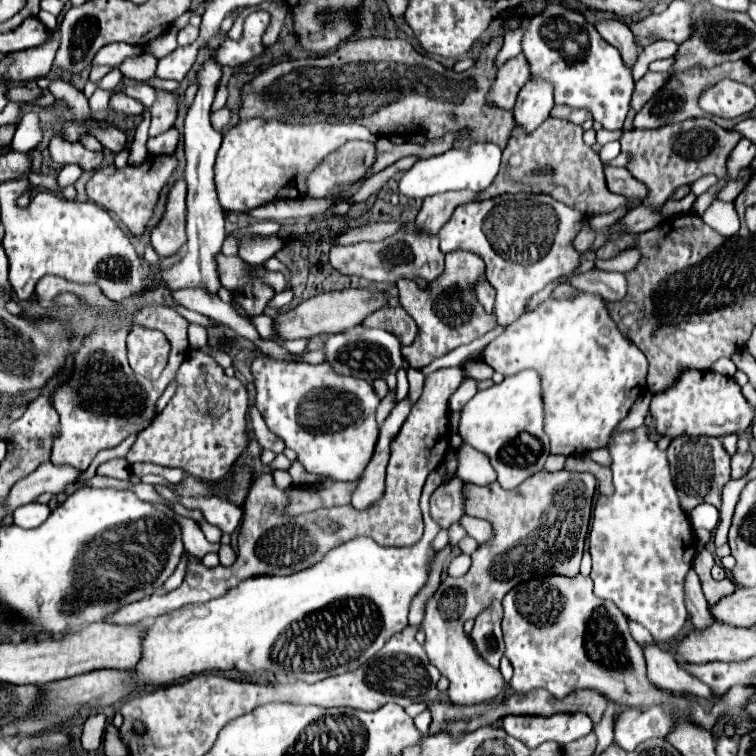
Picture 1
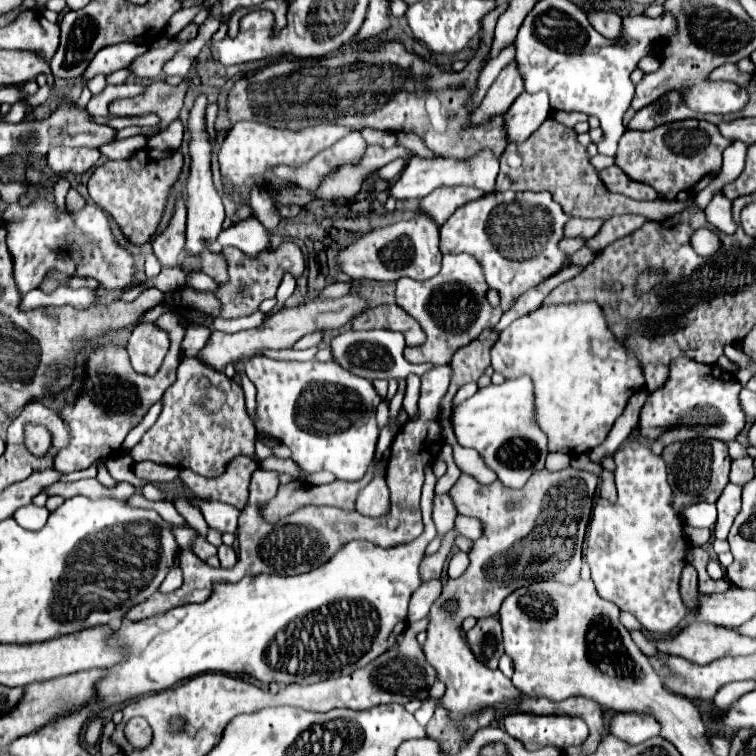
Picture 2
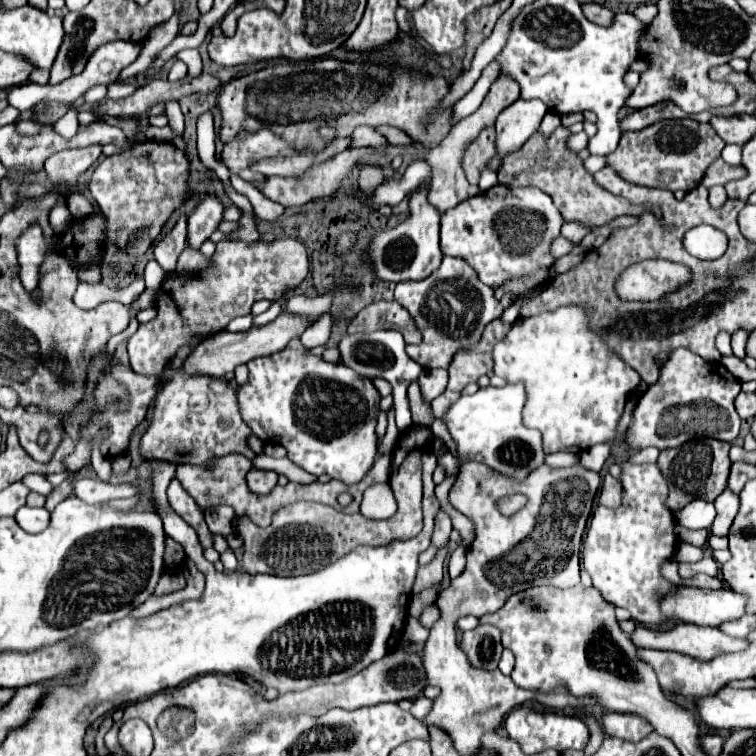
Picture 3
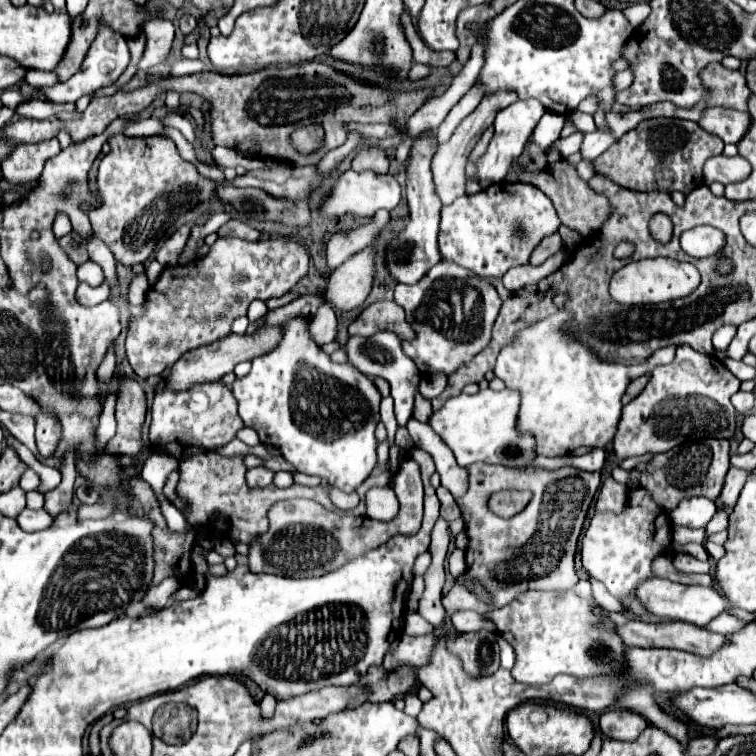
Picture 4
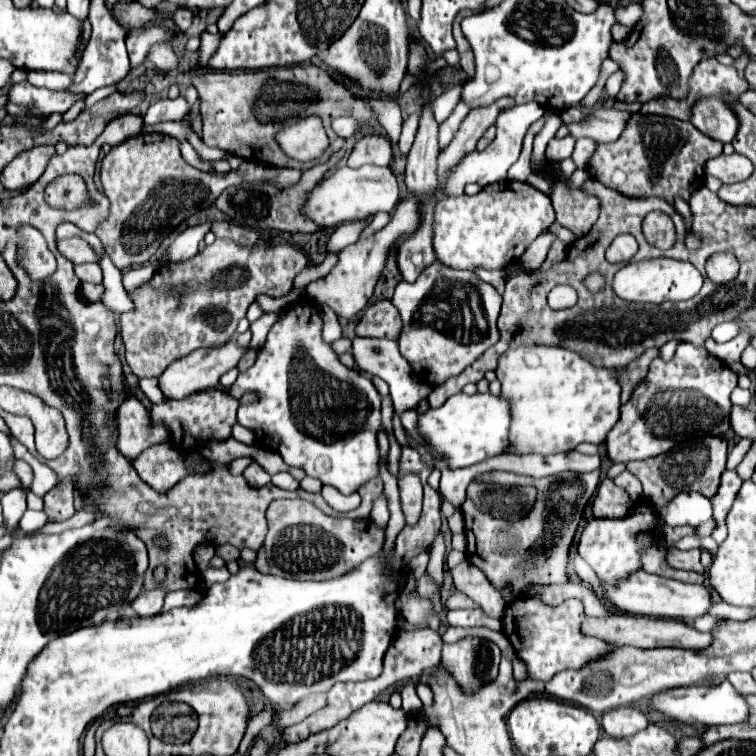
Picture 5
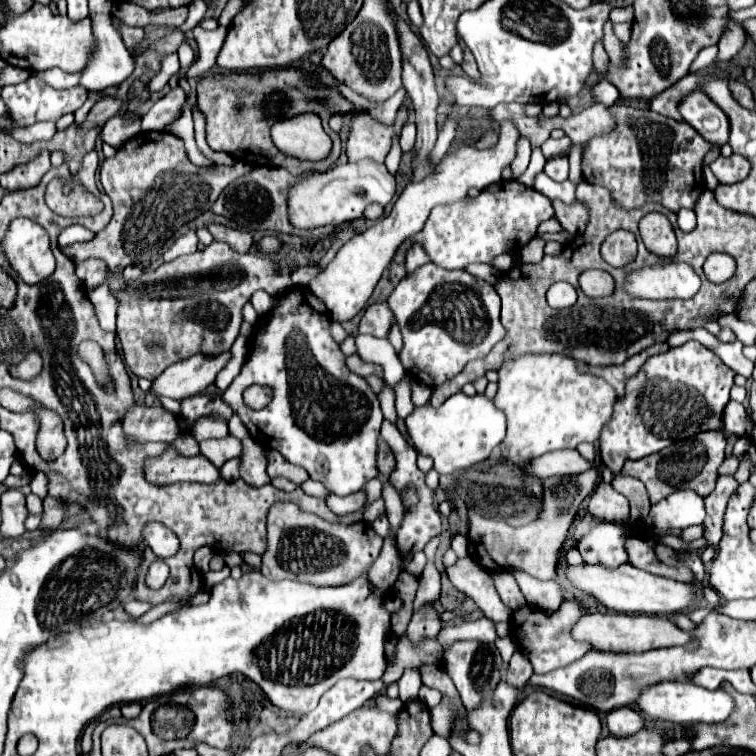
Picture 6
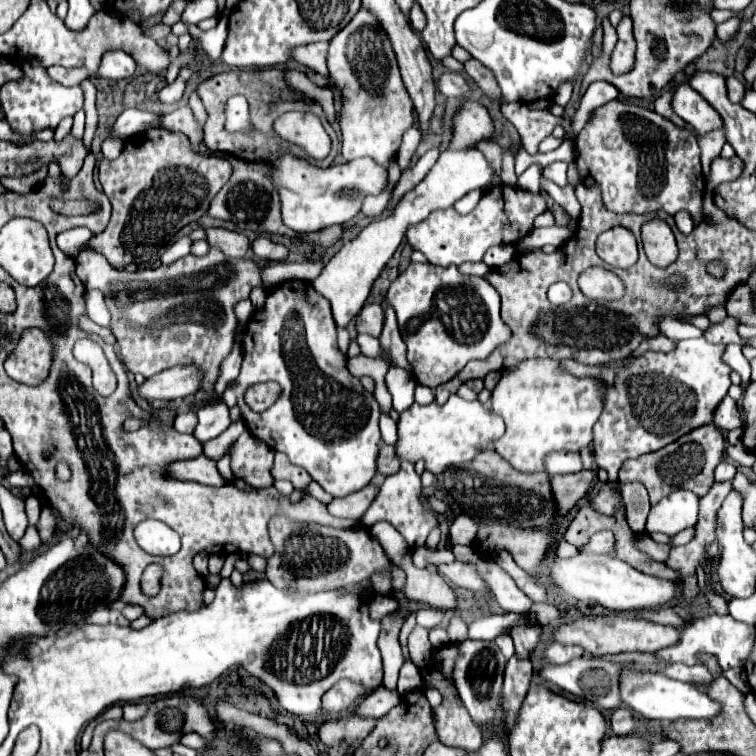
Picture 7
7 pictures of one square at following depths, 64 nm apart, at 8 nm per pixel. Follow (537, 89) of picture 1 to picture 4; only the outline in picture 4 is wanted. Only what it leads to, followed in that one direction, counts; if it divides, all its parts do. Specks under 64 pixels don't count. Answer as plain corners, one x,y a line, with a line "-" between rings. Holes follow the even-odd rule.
518,100
514,104
510,104
508,108
500,110
498,116
496,116
496,134
486,150
486,154
476,162
476,168
478,168
478,180
484,180
484,178
490,178
490,180
504,180
510,164
514,158
518,158
524,150
524,144
530,140
538,120
542,118
542,114
546,112
546,108
538,102
538,100

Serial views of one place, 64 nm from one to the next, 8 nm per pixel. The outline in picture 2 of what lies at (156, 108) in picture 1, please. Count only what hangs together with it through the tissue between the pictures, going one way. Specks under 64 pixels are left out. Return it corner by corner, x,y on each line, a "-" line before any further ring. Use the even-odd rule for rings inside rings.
152,82
146,94
136,98
118,98
110,104
112,116
144,116
156,114
160,118
158,130
166,130
179,116
188,85
168,86
166,82

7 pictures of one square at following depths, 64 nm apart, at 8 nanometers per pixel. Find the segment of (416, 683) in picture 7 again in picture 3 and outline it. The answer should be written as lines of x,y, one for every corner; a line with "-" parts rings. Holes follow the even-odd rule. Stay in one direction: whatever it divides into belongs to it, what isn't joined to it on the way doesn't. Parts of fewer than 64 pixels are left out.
416,698
416,700
412,700
414,702
414,706
412,706
412,716
414,718
418,718
418,720
424,720
426,716
428,716
428,712
432,710
432,700
430,698

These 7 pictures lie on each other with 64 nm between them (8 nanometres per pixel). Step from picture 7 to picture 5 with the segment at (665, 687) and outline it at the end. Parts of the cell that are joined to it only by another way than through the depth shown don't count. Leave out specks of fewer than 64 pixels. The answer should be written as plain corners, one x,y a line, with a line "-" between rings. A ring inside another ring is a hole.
724,680
718,686
684,686
660,692
652,698
652,706
686,724
704,724
704,726
738,724
748,720
750,716
750,706
746,702
746,696
736,692
736,688
728,680

